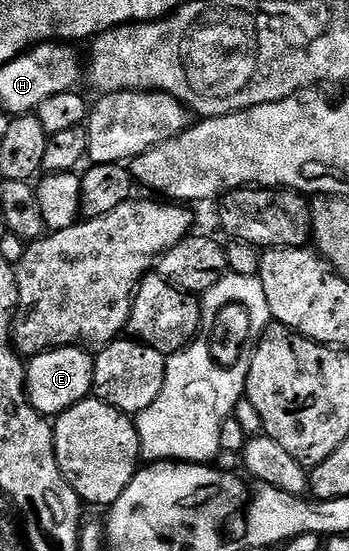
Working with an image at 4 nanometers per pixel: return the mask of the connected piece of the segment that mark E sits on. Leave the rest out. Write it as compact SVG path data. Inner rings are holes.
M54 346L43 350L41 354L31 355L24 367L24 390L38 413L45 416L59 416L74 404L86 400L92 394L94 384L95 357L85 347Z

